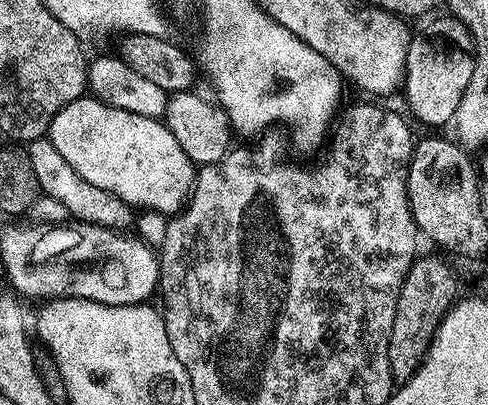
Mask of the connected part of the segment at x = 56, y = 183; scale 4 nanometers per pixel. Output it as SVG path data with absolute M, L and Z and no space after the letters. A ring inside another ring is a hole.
M49 136L29 142L25 146L24 152L30 160L32 171L36 171L36 183L39 190L56 199L57 202L64 203L75 222L84 225L99 225L105 229L119 231L127 228L126 224L130 221L130 213L132 214L131 206L126 205L124 199L112 195L112 191L100 191L100 187L88 183L88 179L76 175L76 171L72 171L72 167L68 167L64 155L60 155L60 151L56 151L56 147L52 147Z

